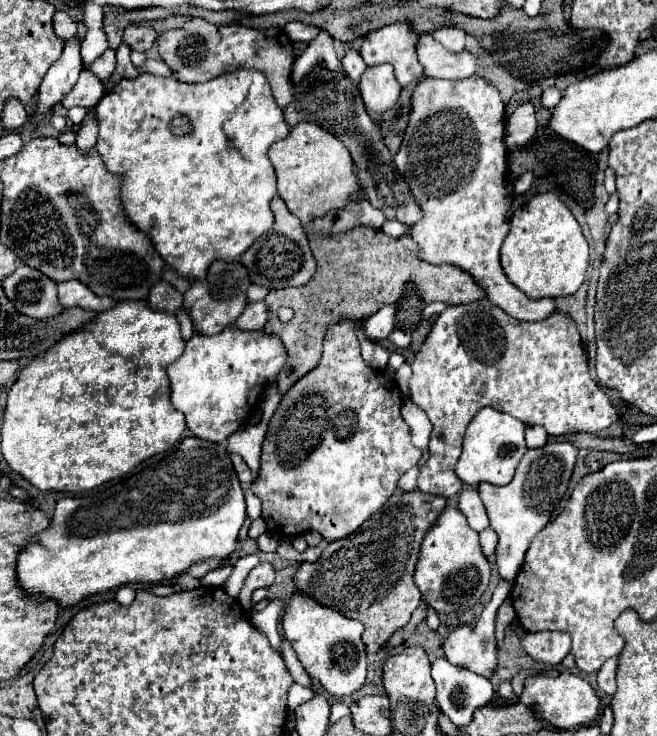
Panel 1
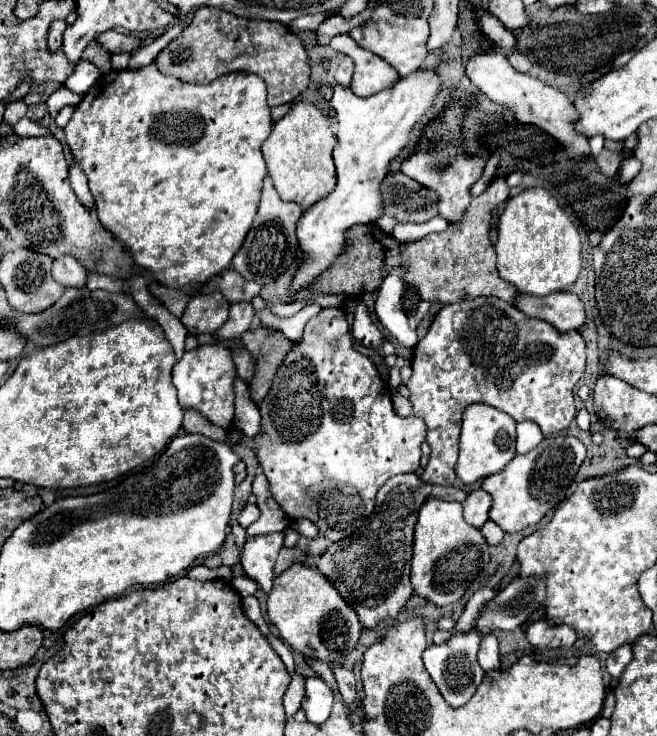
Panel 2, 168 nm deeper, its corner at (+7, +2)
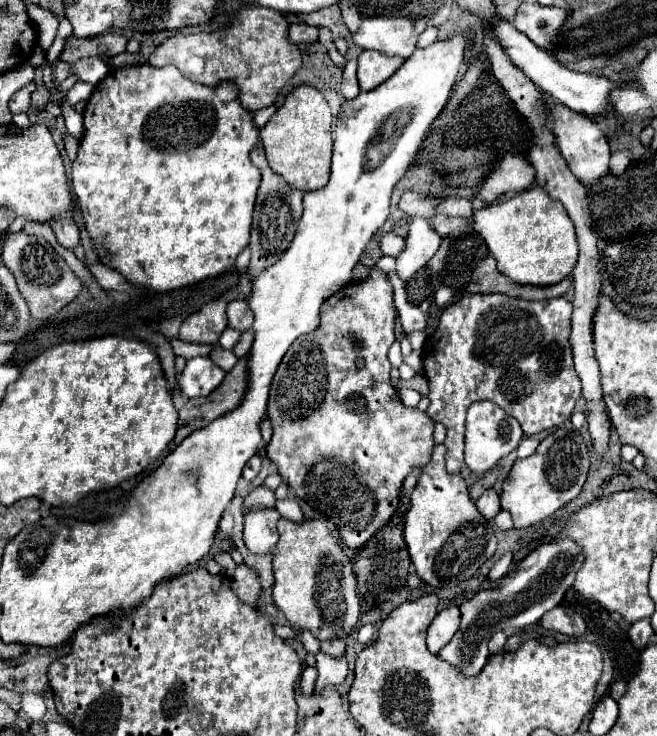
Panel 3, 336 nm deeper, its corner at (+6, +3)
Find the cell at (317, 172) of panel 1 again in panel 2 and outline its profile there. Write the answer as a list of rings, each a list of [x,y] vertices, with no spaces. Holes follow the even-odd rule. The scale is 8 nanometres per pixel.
[[[297,101],[289,113],[273,125],[273,131],[261,149],[269,177],[273,179],[281,199],[295,201],[301,205],[301,209],[307,209],[333,191],[337,183],[331,155],[335,141],[337,139],[331,131],[327,115],[317,105],[307,101]]]

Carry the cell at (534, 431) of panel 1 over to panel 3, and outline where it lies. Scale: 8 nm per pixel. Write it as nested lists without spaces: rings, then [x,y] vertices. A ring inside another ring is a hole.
[[[524,436],[522,438],[522,442],[520,442],[520,446],[516,448],[516,454],[518,454],[518,458],[528,458],[534,450],[536,450],[536,446],[540,444],[540,440],[536,438],[536,436]]]

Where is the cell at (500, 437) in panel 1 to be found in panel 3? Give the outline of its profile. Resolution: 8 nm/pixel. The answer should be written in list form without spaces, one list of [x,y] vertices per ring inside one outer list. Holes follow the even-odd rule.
[[[474,402],[466,416],[466,438],[464,438],[464,462],[476,476],[490,472],[502,458],[518,448],[524,432],[512,416],[508,416],[494,402]]]

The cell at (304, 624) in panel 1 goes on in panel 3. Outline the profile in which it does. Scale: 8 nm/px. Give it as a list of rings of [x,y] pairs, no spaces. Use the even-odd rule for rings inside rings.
[[[282,517],[278,520],[280,540],[272,550],[274,554],[274,578],[276,584],[272,588],[272,600],[278,610],[284,612],[290,626],[298,632],[312,632],[320,642],[334,638],[350,638],[360,622],[360,598],[356,596],[356,580],[352,576],[350,556],[342,550],[340,538],[336,540],[330,528],[324,528],[320,520],[304,520],[302,524],[294,524]]]

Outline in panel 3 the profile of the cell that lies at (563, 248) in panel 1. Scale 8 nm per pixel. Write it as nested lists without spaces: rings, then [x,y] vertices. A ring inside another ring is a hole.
[[[540,188],[524,190],[504,202],[488,204],[472,212],[470,220],[472,230],[484,236],[498,262],[498,270],[518,284],[550,286],[568,278],[576,266],[578,244],[574,224],[562,204],[548,198],[548,194]]]

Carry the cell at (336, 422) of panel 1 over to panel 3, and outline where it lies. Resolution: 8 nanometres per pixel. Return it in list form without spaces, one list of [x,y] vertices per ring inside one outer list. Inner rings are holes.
[[[372,268],[372,274],[366,282],[352,282],[322,304],[322,308],[320,308],[321,323],[318,324],[317,330],[312,330],[314,336],[302,335],[292,344],[292,348],[284,354],[284,360],[280,362],[276,376],[272,380],[272,386],[270,386],[268,418],[272,422],[274,434],[268,444],[266,456],[270,458],[270,462],[274,462],[278,466],[282,480],[296,494],[296,498],[306,500],[320,516],[330,520],[336,526],[344,546],[348,546],[352,550],[360,548],[360,544],[364,544],[380,526],[384,526],[392,518],[392,512],[396,510],[396,504],[398,504],[402,480],[412,472],[412,468],[424,468],[424,464],[428,464],[428,460],[432,456],[432,448],[434,448],[434,442],[432,442],[434,420],[426,412],[410,410],[410,408],[402,406],[396,388],[390,384],[392,366],[388,360],[388,348],[394,344],[394,316],[396,316],[396,308],[392,302],[392,286],[380,270]]]

